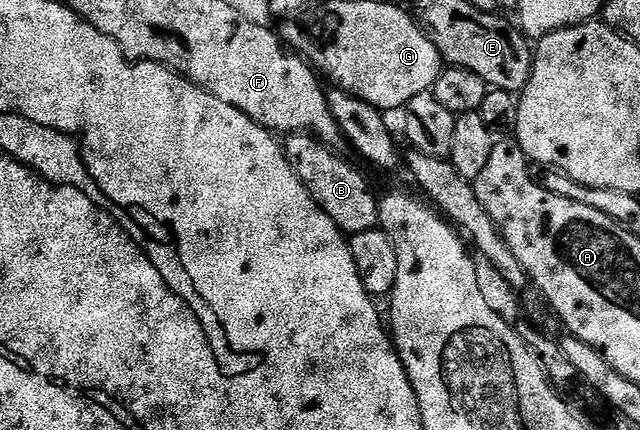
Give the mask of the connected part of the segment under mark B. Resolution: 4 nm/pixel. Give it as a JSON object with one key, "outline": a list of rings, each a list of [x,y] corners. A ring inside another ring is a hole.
{"outline":[[[300,132],[289,134],[285,138],[287,159],[297,172],[301,184],[309,188],[313,200],[337,224],[344,235],[350,236],[357,232],[369,232],[379,226],[379,198],[371,191],[367,178],[351,162],[346,162],[338,153],[338,149],[327,146],[314,134]]]}

